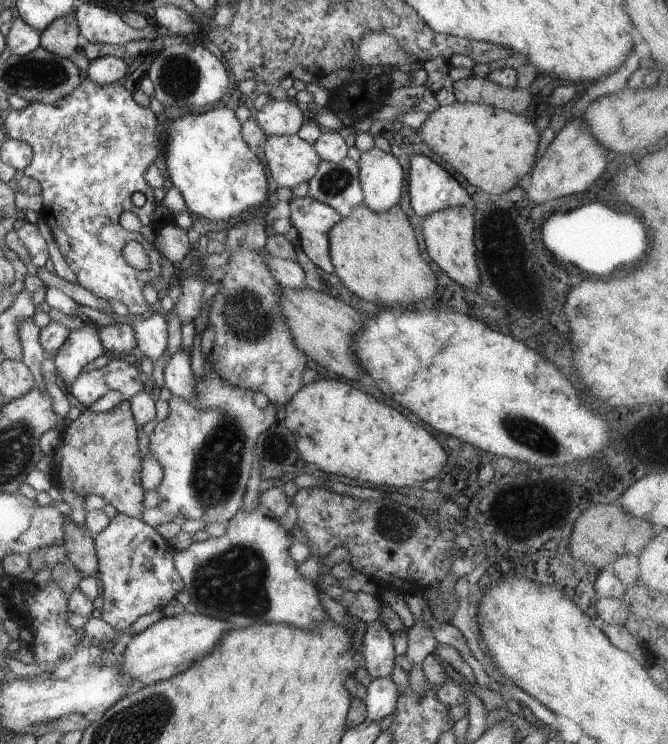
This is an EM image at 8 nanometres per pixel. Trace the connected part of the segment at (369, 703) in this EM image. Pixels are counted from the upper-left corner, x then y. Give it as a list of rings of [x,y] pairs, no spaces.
[[[378,677],[366,687],[364,700],[367,708],[366,721],[380,721],[392,713],[397,705],[399,689],[390,677]]]

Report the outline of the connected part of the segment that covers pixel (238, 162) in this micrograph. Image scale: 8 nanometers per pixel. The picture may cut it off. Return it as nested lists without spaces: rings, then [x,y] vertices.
[[[218,107],[204,113],[186,113],[168,122],[167,139],[163,150],[168,176],[178,188],[190,214],[212,222],[240,220],[242,212],[260,208],[266,202],[268,179],[264,166],[247,145],[241,133],[241,123],[236,113],[228,107]]]

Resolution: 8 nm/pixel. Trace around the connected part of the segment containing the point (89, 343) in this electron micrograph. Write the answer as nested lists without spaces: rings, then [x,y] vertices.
[[[85,317],[84,322],[85,325],[83,327],[69,331],[66,342],[55,354],[54,359],[58,381],[63,388],[65,384],[69,386],[71,382],[74,382],[74,379],[78,378],[78,375],[86,369],[86,365],[89,362],[96,360],[98,356],[107,354],[99,339],[99,326]]]

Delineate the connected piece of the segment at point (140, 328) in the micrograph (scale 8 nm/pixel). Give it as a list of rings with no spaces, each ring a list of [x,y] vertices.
[[[154,313],[149,318],[140,321],[131,318],[137,347],[143,356],[148,356],[154,363],[166,352],[168,338],[167,320],[163,314]]]

